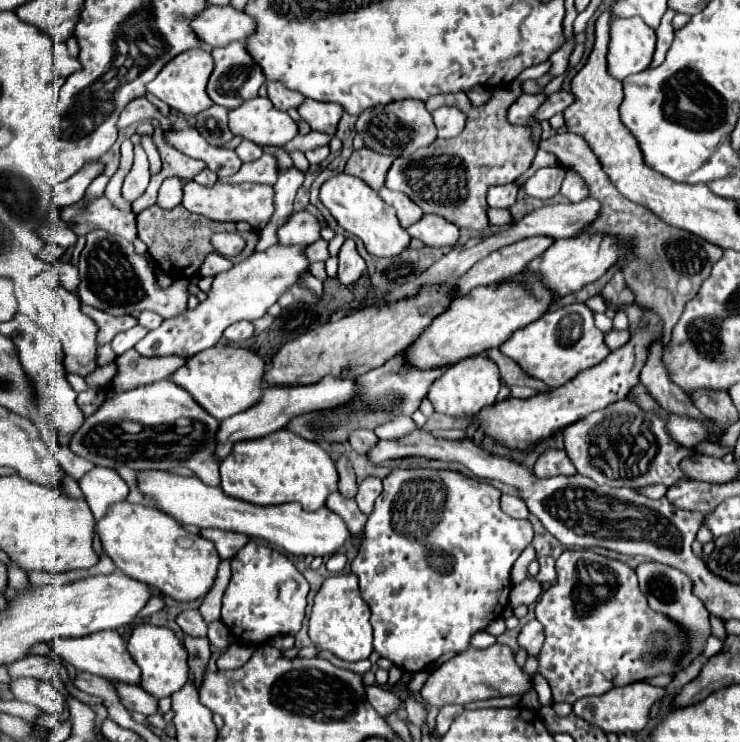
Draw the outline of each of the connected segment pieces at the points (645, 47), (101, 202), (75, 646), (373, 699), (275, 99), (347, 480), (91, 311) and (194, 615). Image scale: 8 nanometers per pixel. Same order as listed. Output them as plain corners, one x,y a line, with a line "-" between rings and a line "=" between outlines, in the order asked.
639,17
611,19
611,41
607,53
607,69
613,77
623,81
633,73
649,67
655,51
655,31
=
99,197
89,205
79,201
75,207
63,209
61,217
77,235
87,235
89,229
103,229
131,242
137,237
136,215
116,208
107,197
=
113,629
111,631
97,631
97,633
91,633
91,635
81,637
81,639
57,637
57,639
51,641
51,649
65,663
71,663
79,671
87,671
87,673
93,673
93,675
99,675
99,677
107,677
107,679
125,681
125,683
131,683
131,685
139,683
139,673
141,671
133,663
133,659
129,657
123,637
117,631
113,631
=
365,685
365,699
373,705
373,709
381,717
387,717
389,713
395,713
401,705
401,701
393,693
389,693
387,689
383,689
379,685
=
267,81
267,89
269,89
269,99
271,99
271,103
277,107
277,109
281,109
281,111
289,111
291,107
299,107
303,101
305,101
305,97
301,95
301,93
297,93
297,91
289,91
285,85
281,85
281,83
271,83
271,81
=
339,457
337,459
337,471
339,471
339,491
345,497
355,497
357,493
357,483
355,483
355,471
349,463
347,457
=
87,305
81,307
81,313
85,313
87,317
91,317
93,321
97,321
97,325
99,325
97,343
99,343
99,345
109,343
117,333
127,331
127,329
131,329
131,327
137,325
137,319
135,319
133,315
115,317
115,315
109,315
109,313
105,313
105,311
99,311
99,309
87,307
=
195,609
181,611
175,621
181,627
181,631
185,631
187,635
193,635
193,637
205,637
207,635
207,623
203,621
201,613

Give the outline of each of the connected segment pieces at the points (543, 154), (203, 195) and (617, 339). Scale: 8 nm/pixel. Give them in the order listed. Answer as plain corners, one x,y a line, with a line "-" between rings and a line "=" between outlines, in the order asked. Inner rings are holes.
539,149
537,151
537,157
535,157
535,161
533,161
531,167
523,174
517,181
516,185
520,188
523,184
535,174
535,171
539,169
539,167
549,167
549,165
557,165
557,157
553,157
551,153
547,153
547,151
543,151
543,149
=
195,181
185,183
183,187
183,205
185,209
205,215
213,221
247,221
251,227
263,229
273,215
273,187
261,183
221,183
217,181
215,187
207,189
=
611,329
609,333
605,333
605,345
609,349
619,349
621,345
625,345
625,331

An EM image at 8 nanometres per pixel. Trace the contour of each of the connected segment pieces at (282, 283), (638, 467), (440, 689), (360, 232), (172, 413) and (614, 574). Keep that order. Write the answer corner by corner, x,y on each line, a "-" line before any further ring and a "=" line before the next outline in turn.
273,245
267,251
255,251
241,263
233,265
229,271
219,273
213,279
209,295
195,309
185,309
181,315
163,319
163,323
149,331
137,345
135,351
143,357
159,355
183,355
191,357
203,349
219,343
223,331
237,321
255,321
267,313
267,309
277,303
279,295
297,281
299,273
309,267
303,255
303,245
=
629,399
615,401
601,411
571,423
565,431
565,451
573,461
577,473
589,477
597,485
609,487
645,487
663,483
673,487
687,475
679,463
691,459
695,453
671,439
665,421
653,413
645,413
637,403
=
491,645
487,649
467,649
465,653
455,655
441,667
437,667
427,681
423,683
419,695
425,705
451,705
451,703
471,703
479,699
491,699
491,697
503,697
503,695
515,695
515,693
525,693
531,687
531,677
523,673
521,667
517,667
513,653
507,645
=
341,173
341,175
327,179
321,185
319,199
347,233
359,237
365,243
365,247
371,255
375,255
375,257
395,257
397,253
401,253
403,249
409,247
411,237
399,225
397,215
393,213
393,207
385,205
385,201
381,201
381,197
377,195
377,191
369,189
369,185
365,185
365,181
361,181
359,177
=
163,379
155,381
151,385
143,385
125,393
119,393
111,399
105,399
105,403
99,407
97,413
87,417
79,431
71,437
69,449
91,461
93,465
99,467
129,467
133,471
141,469
175,469
175,467
189,467
195,471
195,475
205,481
207,485
217,487
219,485
219,459
215,457
215,447
217,447
217,431
219,431
219,421
211,417
197,401
187,393
183,387
173,385
173,381
=
567,549
561,553
557,559
557,579
541,593
535,605
535,619
545,629
545,641
537,655
537,673
549,681
555,703
565,701
573,705
581,697
603,695
613,687
623,687
645,677
655,677
659,673
671,675
673,661
677,661
681,649
685,649
685,637
679,637
681,633
673,629
673,621
657,617
657,613
649,609
635,571
621,561
601,557
593,551

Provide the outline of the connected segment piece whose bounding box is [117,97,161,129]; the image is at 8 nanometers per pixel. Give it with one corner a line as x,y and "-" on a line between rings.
145,97
133,99
123,113
119,115
117,121
117,129
125,129
133,123
141,123
141,121
149,121
149,119
161,119
161,115
157,113
157,109
153,109
153,105
149,105
149,101
145,101

